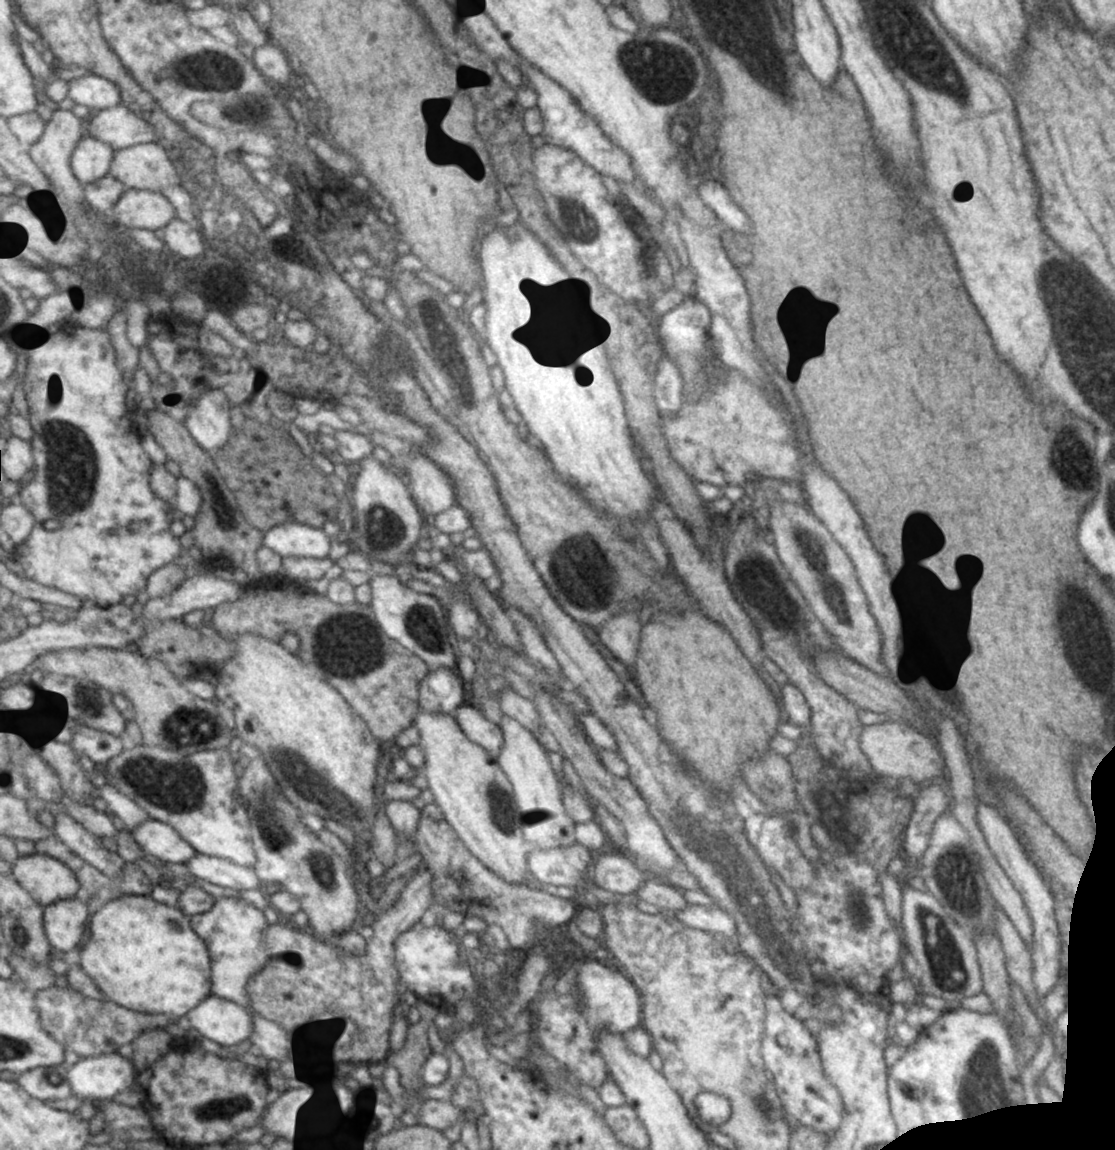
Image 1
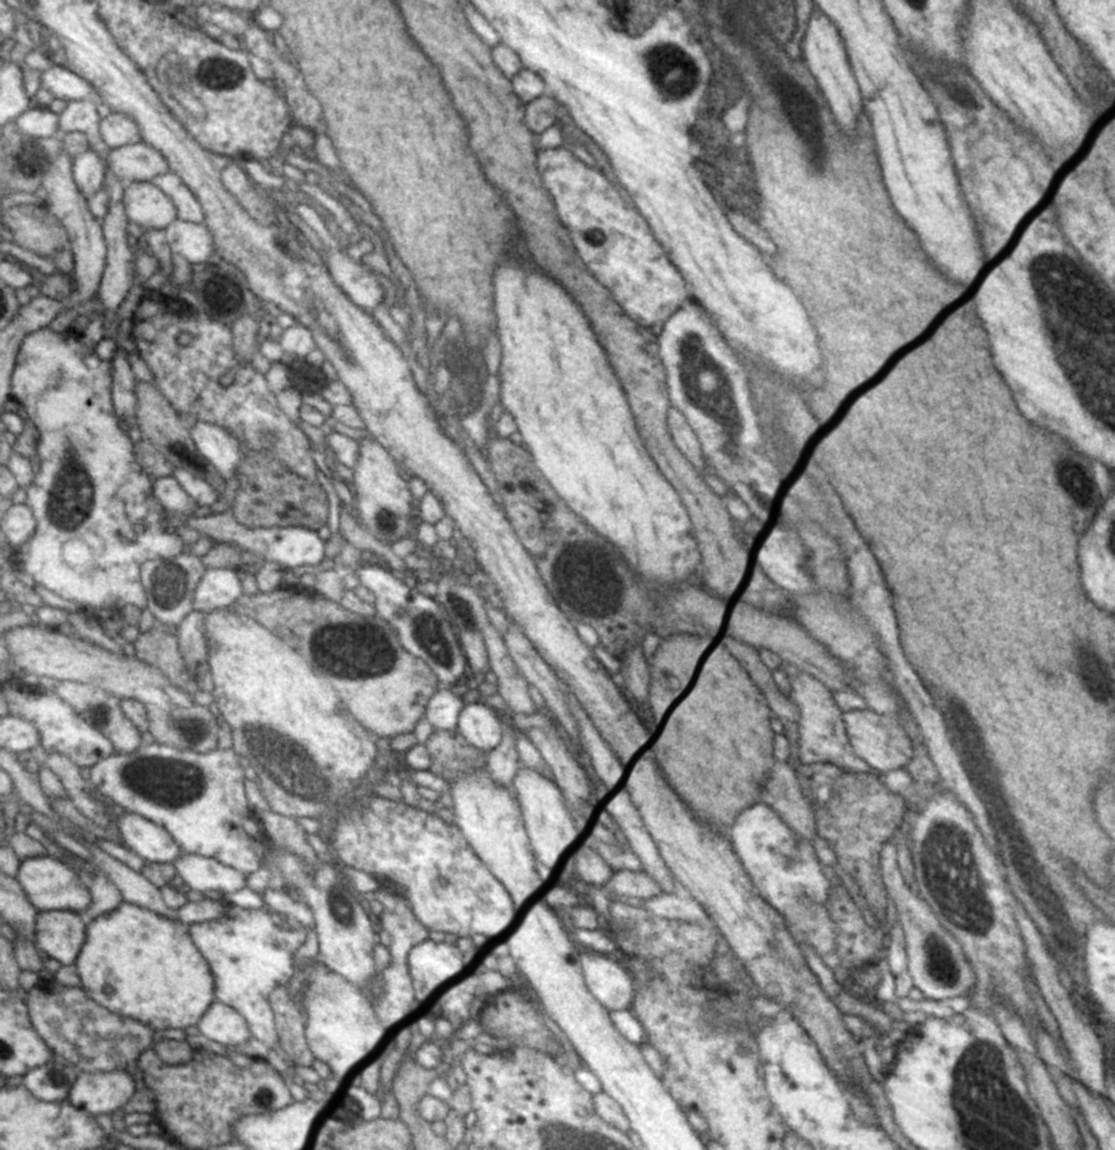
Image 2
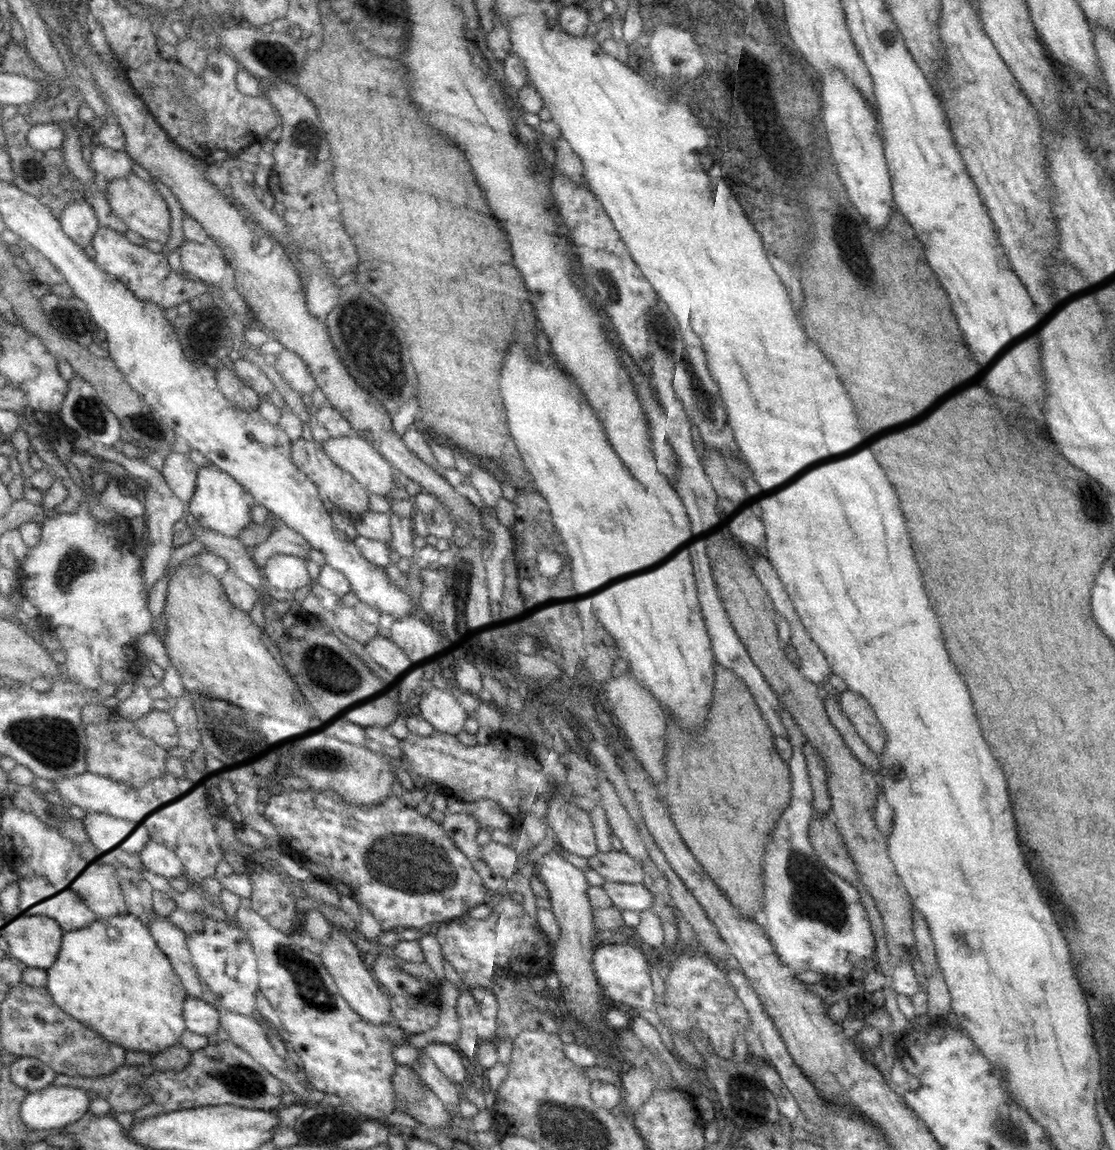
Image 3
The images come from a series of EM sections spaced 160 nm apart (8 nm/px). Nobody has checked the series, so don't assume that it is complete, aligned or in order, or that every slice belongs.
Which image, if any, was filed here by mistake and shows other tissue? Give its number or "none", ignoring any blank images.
none

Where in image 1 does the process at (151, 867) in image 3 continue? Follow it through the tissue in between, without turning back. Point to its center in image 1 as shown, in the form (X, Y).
(217, 870)

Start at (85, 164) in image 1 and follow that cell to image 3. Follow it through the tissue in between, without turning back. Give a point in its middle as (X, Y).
(78, 222)

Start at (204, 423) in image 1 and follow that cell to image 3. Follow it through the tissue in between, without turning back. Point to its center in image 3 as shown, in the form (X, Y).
(220, 505)

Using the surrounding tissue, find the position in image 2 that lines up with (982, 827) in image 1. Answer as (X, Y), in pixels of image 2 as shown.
(976, 823)

